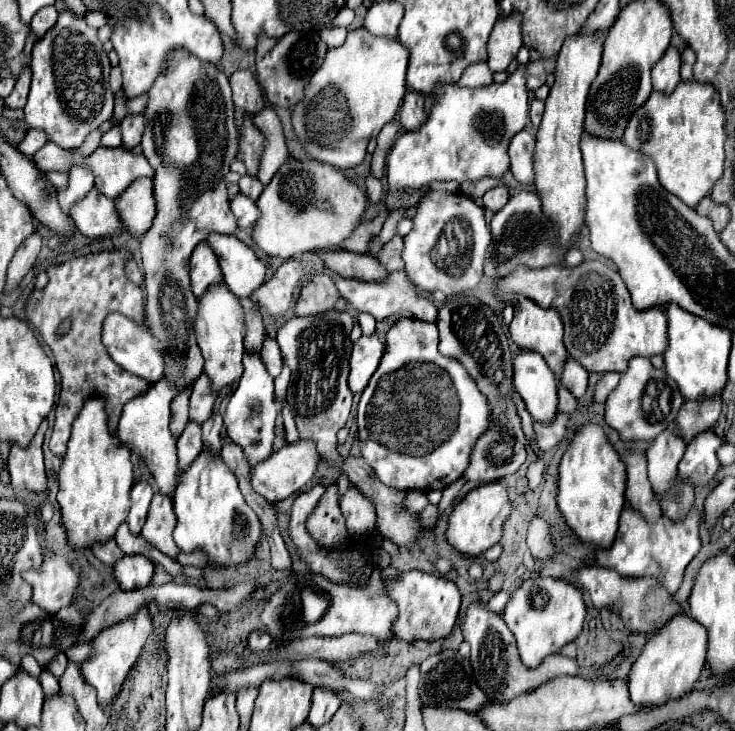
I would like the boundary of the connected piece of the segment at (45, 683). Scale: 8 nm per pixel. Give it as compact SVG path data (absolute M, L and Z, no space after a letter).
M46 669L42 671L42 675L40 675L40 683L42 683L42 687L44 687L44 693L48 695L48 697L52 697L52 695L56 695L56 693L60 693L60 685L58 685L58 679L54 679Z

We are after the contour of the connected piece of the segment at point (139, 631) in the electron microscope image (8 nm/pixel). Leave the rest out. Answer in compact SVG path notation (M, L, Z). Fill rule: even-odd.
M142 609L134 617L104 629L100 635L96 635L92 639L92 655L80 665L80 671L82 671L82 677L98 691L100 705L110 705L116 699L128 671L134 667L150 633L152 633L150 613L148 613L148 609Z

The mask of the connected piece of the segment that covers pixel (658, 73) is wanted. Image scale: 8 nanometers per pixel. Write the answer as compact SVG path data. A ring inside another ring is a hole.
M670 47L652 69L652 85L654 91L670 95L678 85L678 81L680 81L680 53L676 47Z

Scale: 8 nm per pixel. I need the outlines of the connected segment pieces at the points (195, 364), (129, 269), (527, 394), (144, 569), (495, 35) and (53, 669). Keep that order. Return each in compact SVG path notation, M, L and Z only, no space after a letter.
M176 49L176 53L172 53L168 61L168 69L154 81L152 89L148 91L144 119L146 129L142 135L142 153L148 157L150 165L156 171L154 193L158 205L154 225L140 239L142 263L146 271L146 321L150 333L164 345L162 347L162 357L166 363L164 377L172 381L176 393L182 393L184 389L190 389L194 385L204 365L192 327L192 321L198 311L198 299L190 289L190 275L188 275L190 253L212 231L226 235L236 235L238 231L238 225L228 205L224 181L226 173L230 171L230 163L236 157L236 143L238 143L230 81L216 65L208 65L198 57L192 57L184 49Z
M134 259L126 261L126 275L128 275L128 279L130 279L132 283L136 281L136 285L142 285L142 281L144 281L142 271L140 271L140 267L138 267L138 263L136 263Z
M520 351L514 357L514 387L534 421L548 425L556 419L558 383L540 353Z
M126 555L114 565L114 575L120 589L142 589L152 583L154 561L144 555Z
M512 13L510 17L500 17L488 39L488 67L492 71L506 71L506 67L516 57L520 47L522 47L520 15Z
M58 653L50 663L48 663L48 671L54 675L54 677L62 677L62 673L64 673L64 669L66 669L66 665L68 665L68 659L66 659L66 655L64 653Z

